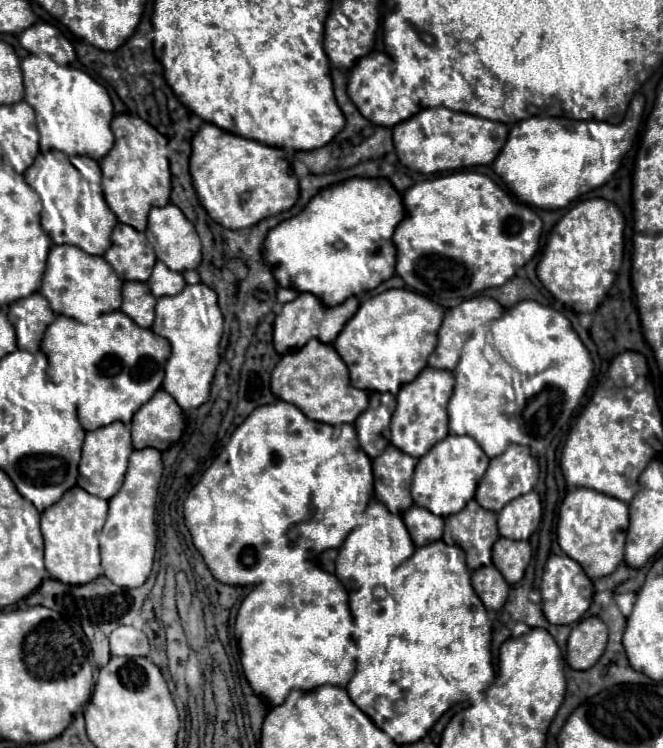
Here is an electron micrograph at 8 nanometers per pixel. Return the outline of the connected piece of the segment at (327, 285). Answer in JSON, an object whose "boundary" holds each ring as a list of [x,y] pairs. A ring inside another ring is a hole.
{"boundary":[[[349,178],[319,190],[297,216],[271,228],[263,242],[263,258],[265,264],[273,270],[279,286],[293,288],[297,292],[309,292],[329,308],[339,306],[351,296],[375,290],[381,282],[395,274],[397,248],[393,246],[391,238],[401,218],[405,218],[401,194],[387,178]]]}

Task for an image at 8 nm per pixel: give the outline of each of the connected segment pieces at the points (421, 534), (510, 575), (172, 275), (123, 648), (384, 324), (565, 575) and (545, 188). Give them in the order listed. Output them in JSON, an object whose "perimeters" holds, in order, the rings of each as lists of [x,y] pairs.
{"perimeters":[[[[411,506],[405,514],[403,514],[405,526],[415,542],[415,546],[425,546],[429,542],[441,540],[443,536],[443,518],[431,514],[429,510],[421,508],[421,506]]],[[[499,538],[493,546],[493,564],[497,566],[497,570],[501,570],[503,578],[509,584],[515,584],[523,578],[529,560],[531,560],[529,542]]],[[[157,262],[153,268],[151,278],[147,280],[149,290],[155,298],[159,296],[171,296],[171,294],[179,294],[185,288],[185,280],[179,272],[169,270],[163,262]]],[[[117,626],[111,632],[111,654],[113,656],[147,656],[149,642],[145,632],[133,626]]],[[[385,290],[359,306],[355,316],[339,332],[333,348],[347,364],[357,388],[397,394],[403,384],[413,382],[427,366],[427,358],[435,350],[443,314],[445,310],[441,306],[435,306],[435,302],[413,290]]],[[[549,556],[541,582],[543,614],[551,624],[575,624],[593,602],[593,582],[583,572],[581,564],[569,556]]],[[[529,118],[529,120],[517,122],[511,128],[507,144],[503,146],[503,150],[493,162],[493,170],[497,176],[501,176],[507,188],[525,204],[531,204],[543,210],[567,208],[573,200],[603,186],[615,174],[615,170],[621,166],[623,156],[631,148],[629,138],[635,138],[635,136],[637,134],[625,134],[625,122],[621,122],[617,124],[617,146],[613,146],[613,138],[601,138],[601,134],[589,134],[589,122],[585,120]]]]}

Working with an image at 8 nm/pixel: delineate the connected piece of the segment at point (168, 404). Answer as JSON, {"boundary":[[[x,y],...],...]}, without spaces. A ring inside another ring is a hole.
{"boundary":[[[157,390],[157,394],[133,416],[133,448],[141,450],[151,446],[163,452],[181,438],[183,426],[183,410],[173,396],[165,390]]]}

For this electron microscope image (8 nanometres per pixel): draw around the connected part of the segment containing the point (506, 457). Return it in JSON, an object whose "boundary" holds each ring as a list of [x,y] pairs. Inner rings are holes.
{"boundary":[[[511,444],[501,456],[497,456],[497,458],[493,458],[489,462],[489,468],[487,468],[485,476],[479,482],[479,486],[477,486],[475,500],[483,508],[493,510],[493,512],[499,512],[513,498],[517,498],[517,496],[527,494],[529,490],[533,490],[535,484],[537,484],[537,480],[539,480],[539,464],[537,464],[535,456],[531,456],[531,452],[529,452],[527,446]]]}

